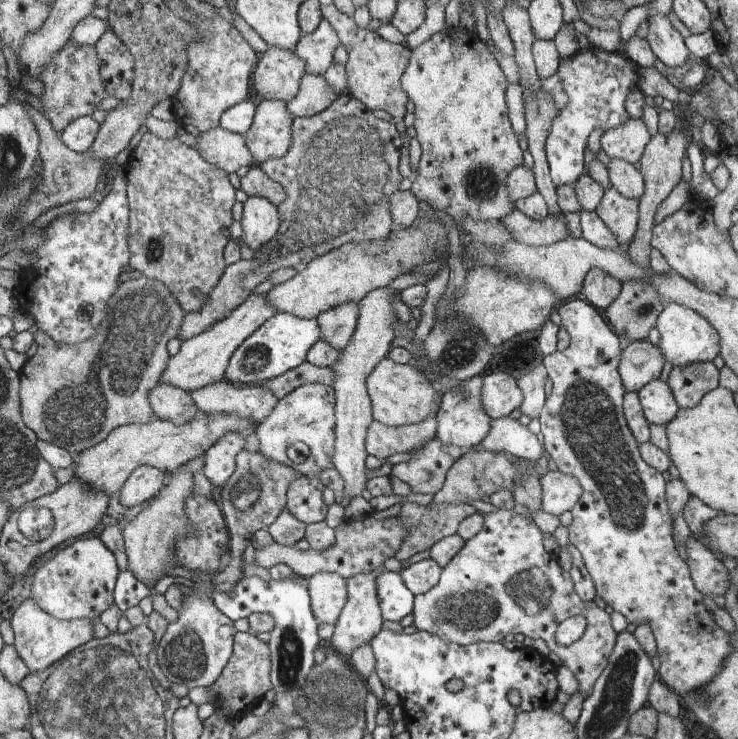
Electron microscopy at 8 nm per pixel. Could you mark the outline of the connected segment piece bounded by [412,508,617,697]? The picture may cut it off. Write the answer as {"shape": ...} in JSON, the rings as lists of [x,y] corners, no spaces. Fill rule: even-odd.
{"shape":[[[506,508],[486,513],[482,528],[472,538],[465,540],[460,552],[443,568],[438,584],[426,594],[415,596],[412,625],[418,631],[429,632],[457,645],[478,644],[478,641],[503,643],[506,636],[518,636],[519,633],[533,639],[545,640],[548,648],[560,658],[562,665],[572,670],[576,676],[578,692],[588,697],[607,667],[617,633],[612,627],[610,614],[605,609],[578,596],[573,578],[570,578],[568,571],[564,572],[560,568],[557,555],[557,551],[554,554],[546,552],[542,532],[529,516]],[[576,615],[582,615],[587,620],[584,637],[569,646],[558,644],[555,638],[558,625],[568,617]]]}

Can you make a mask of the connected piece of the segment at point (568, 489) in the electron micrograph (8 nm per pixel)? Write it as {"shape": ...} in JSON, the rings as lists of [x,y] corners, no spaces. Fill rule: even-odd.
{"shape":[[[548,471],[540,476],[542,510],[554,516],[564,514],[580,500],[582,486],[572,474],[560,471]]]}

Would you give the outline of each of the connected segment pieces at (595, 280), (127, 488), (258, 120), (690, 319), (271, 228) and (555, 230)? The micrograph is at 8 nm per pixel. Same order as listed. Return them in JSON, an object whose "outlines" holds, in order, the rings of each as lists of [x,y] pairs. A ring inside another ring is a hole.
{"outlines":[[[[592,268],[586,275],[586,284],[581,289],[582,296],[600,310],[606,310],[618,298],[622,283],[600,268]]],[[[142,465],[133,471],[119,492],[120,504],[134,508],[154,498],[164,486],[164,474],[160,468]]],[[[262,100],[250,130],[244,135],[254,163],[282,158],[293,144],[293,120],[288,104],[282,100]]],[[[670,302],[666,304],[662,314],[656,319],[656,328],[660,332],[660,342],[656,344],[673,367],[686,366],[696,362],[713,361],[720,354],[720,336],[714,326],[696,310]]],[[[248,197],[243,204],[242,236],[240,242],[254,251],[258,251],[266,242],[270,242],[281,228],[281,216],[277,205],[268,198]]],[[[514,209],[508,216],[502,220],[506,230],[514,236],[515,244],[523,244],[530,246],[548,246],[549,244],[557,243],[559,240],[568,238],[568,226],[566,226],[565,214],[561,213],[558,216],[548,216],[544,220],[532,220],[525,213]]]]}

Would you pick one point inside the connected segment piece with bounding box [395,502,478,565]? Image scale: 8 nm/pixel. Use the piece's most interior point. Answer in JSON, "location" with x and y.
{"location":[428,524]}

